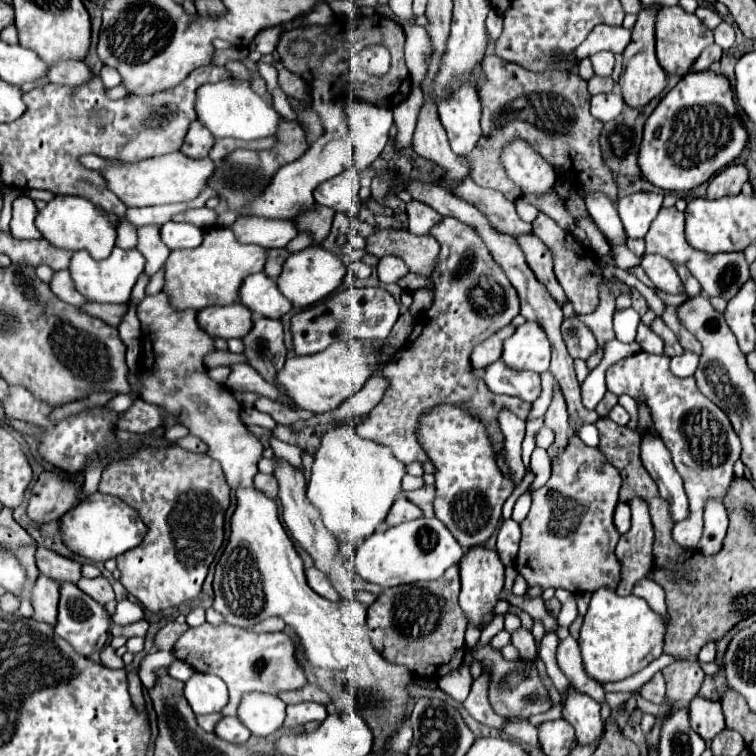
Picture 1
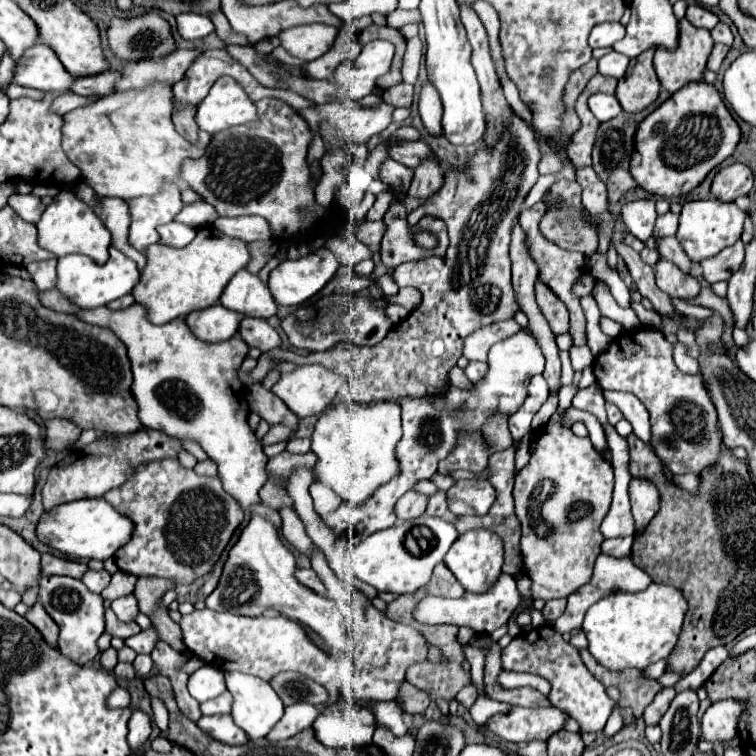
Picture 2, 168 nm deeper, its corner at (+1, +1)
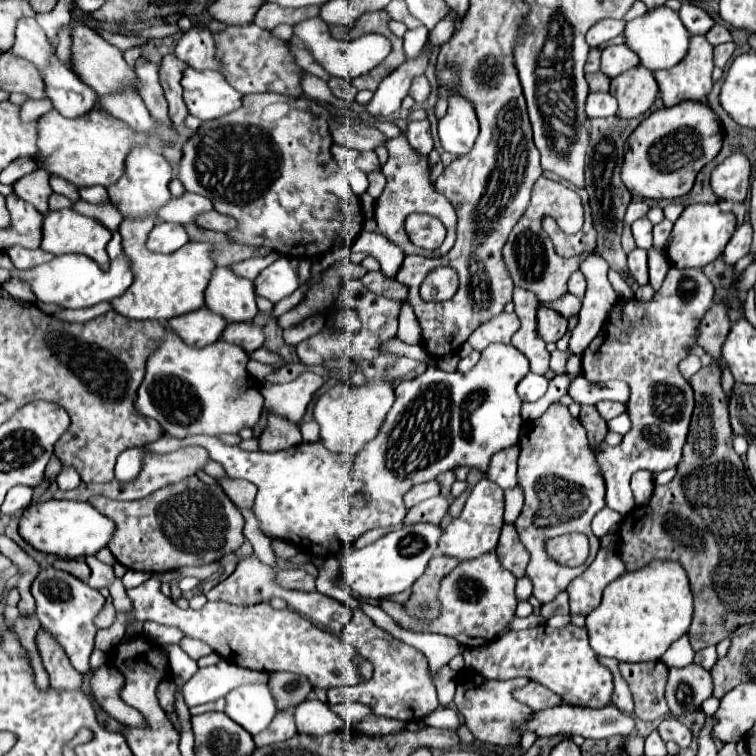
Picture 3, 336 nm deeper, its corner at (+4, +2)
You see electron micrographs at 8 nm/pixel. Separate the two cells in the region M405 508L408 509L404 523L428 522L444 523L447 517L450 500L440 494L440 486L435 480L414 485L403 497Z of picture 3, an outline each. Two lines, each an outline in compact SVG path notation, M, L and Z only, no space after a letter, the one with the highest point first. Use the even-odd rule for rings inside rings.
M431 480L411 487L411 489L405 493L403 502L405 508L412 509L415 505L422 503L422 501L430 497L436 497L436 495L440 495L440 486L435 480Z
M443 494L430 497L415 505L412 509L408 509L404 523L428 522L442 524L444 523L444 518L447 517L450 503L451 501L447 500Z

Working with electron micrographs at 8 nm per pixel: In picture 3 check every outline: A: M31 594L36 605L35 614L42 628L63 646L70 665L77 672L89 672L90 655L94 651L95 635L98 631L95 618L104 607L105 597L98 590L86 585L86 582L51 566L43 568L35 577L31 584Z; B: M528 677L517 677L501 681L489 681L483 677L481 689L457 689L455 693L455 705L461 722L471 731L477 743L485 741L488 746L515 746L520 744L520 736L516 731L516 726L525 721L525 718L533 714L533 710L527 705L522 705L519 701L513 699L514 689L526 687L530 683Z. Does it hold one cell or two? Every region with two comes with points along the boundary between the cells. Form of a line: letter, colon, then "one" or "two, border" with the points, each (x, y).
A: one
B: one

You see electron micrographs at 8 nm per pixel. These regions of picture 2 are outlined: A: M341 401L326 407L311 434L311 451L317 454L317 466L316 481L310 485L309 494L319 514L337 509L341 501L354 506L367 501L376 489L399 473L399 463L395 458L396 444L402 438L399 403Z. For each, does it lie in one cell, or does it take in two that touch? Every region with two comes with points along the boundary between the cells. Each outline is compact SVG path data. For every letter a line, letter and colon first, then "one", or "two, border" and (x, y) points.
A: two, border (316, 480), (327, 485), (341, 500)

